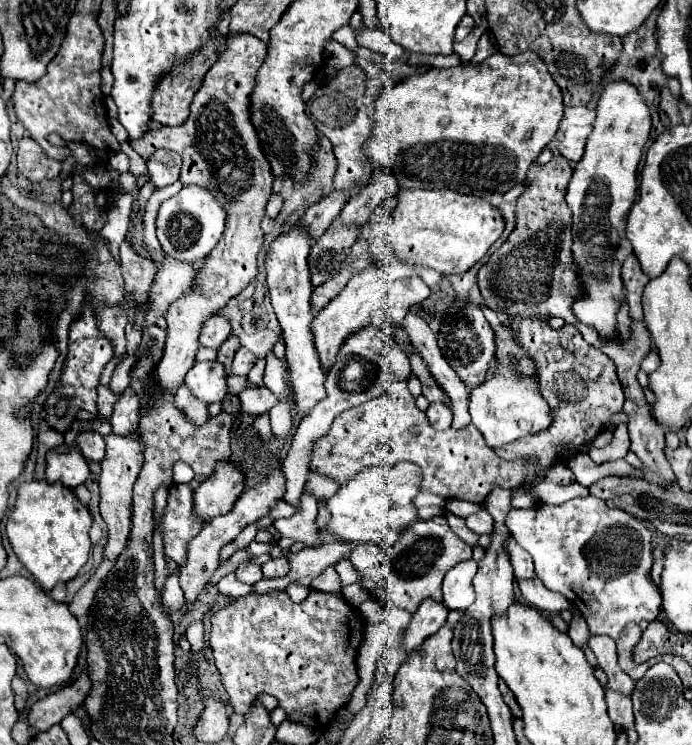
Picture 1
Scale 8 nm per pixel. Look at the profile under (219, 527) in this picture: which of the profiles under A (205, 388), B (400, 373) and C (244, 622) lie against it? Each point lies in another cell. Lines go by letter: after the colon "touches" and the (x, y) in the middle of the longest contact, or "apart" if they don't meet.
A: apart
B: touches (285, 479)
C: apart

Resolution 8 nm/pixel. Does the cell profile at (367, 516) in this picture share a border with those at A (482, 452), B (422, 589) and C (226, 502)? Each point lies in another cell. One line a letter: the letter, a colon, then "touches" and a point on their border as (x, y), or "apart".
A: touches (389, 465)
B: touches (375, 545)
C: apart

